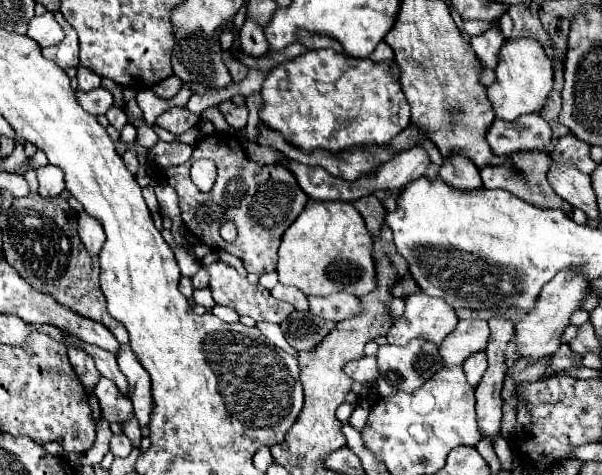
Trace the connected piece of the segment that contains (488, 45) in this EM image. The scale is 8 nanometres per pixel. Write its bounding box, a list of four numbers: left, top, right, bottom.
[471,21,503,69]

